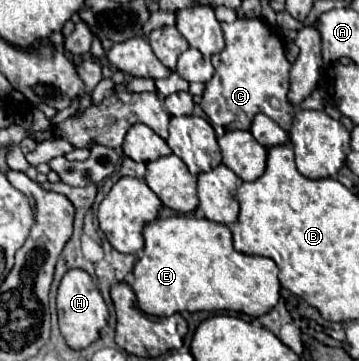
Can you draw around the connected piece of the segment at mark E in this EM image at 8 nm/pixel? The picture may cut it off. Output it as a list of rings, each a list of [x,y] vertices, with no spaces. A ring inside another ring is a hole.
[[[173,215],[167,219],[155,219],[143,227],[145,249],[143,257],[135,263],[133,291],[137,295],[137,305],[147,315],[173,315],[183,311],[235,311],[249,317],[261,317],[271,311],[279,301],[279,269],[273,259],[243,255],[233,249],[231,231],[223,223],[209,219],[197,219],[193,215]]]

